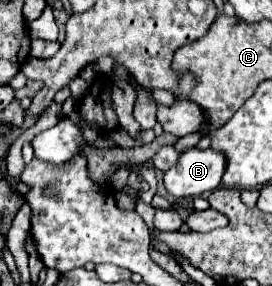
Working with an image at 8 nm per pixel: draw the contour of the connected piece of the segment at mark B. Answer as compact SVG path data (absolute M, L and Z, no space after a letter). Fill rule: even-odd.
M191 148L183 152L173 168L165 172L165 188L171 196L199 196L211 192L221 184L221 176L227 168L223 152L207 148Z

